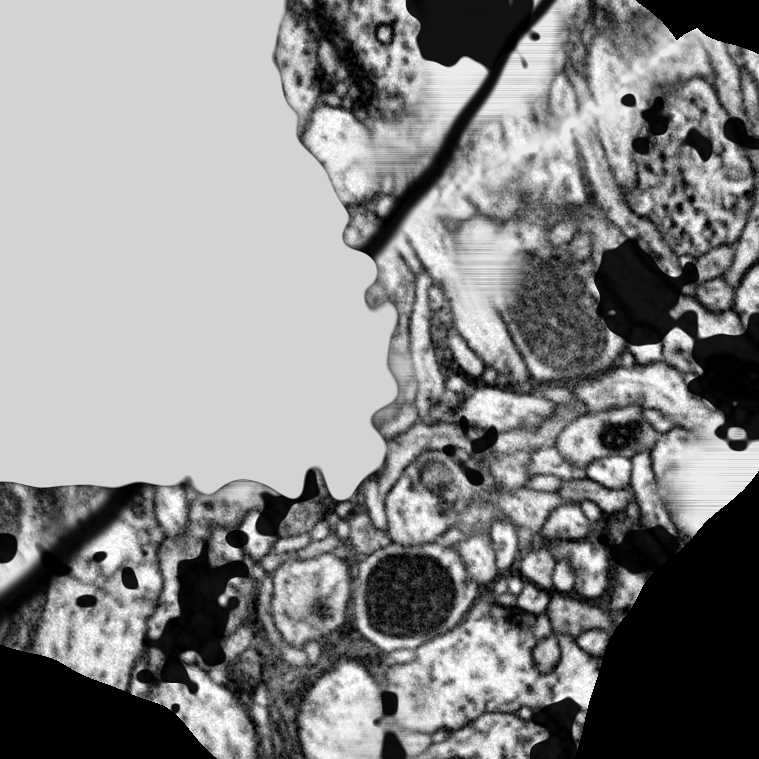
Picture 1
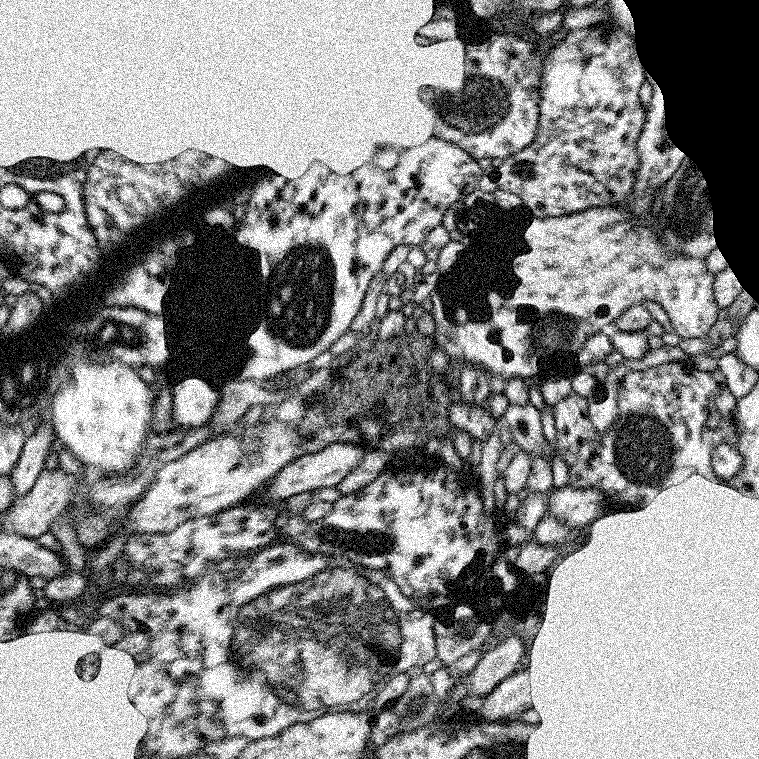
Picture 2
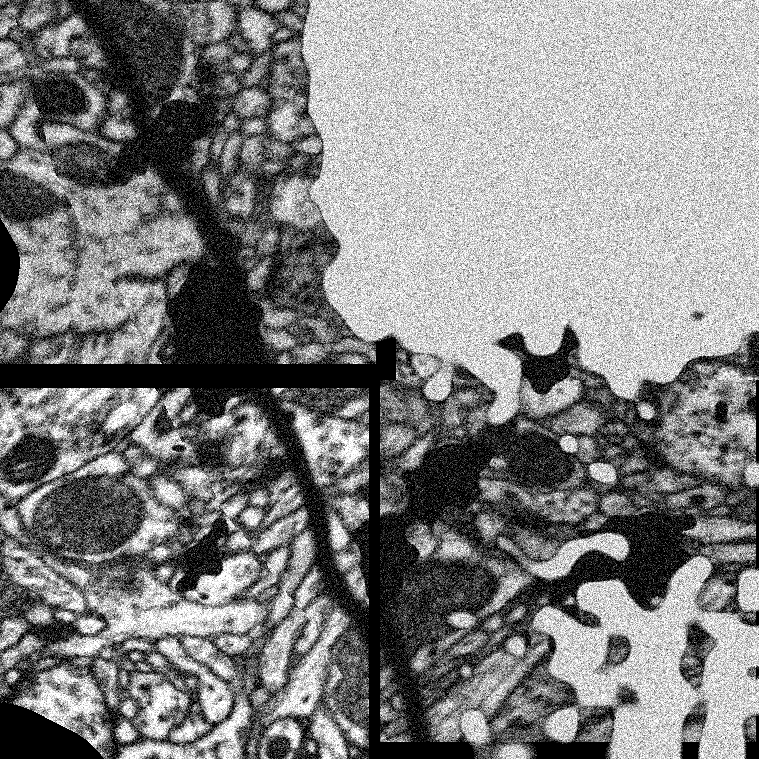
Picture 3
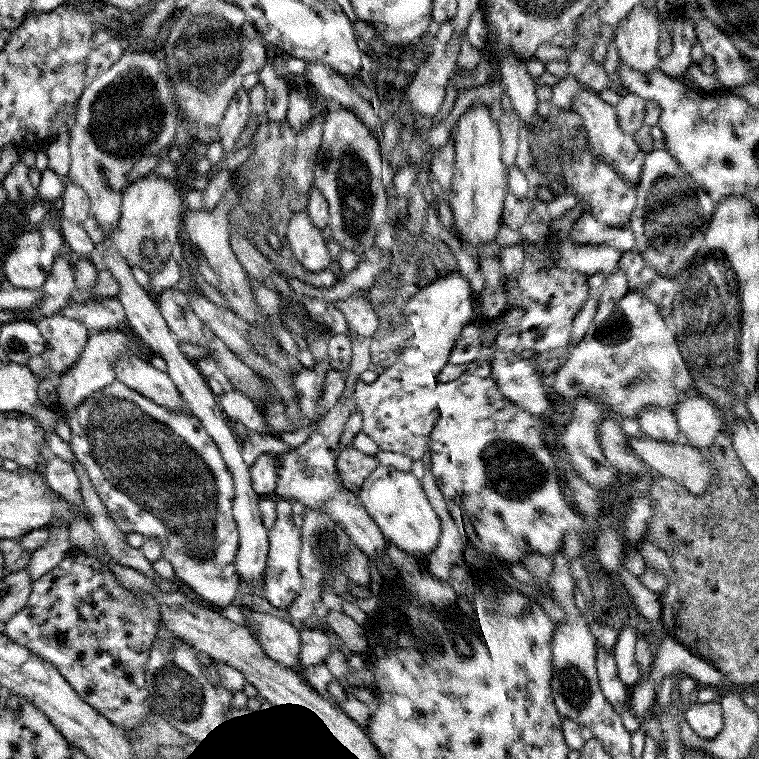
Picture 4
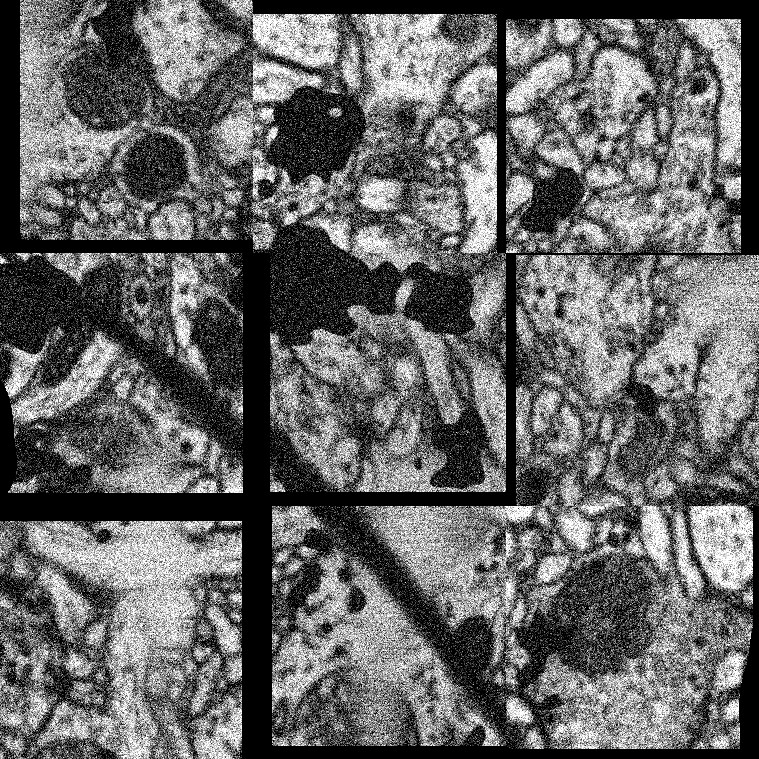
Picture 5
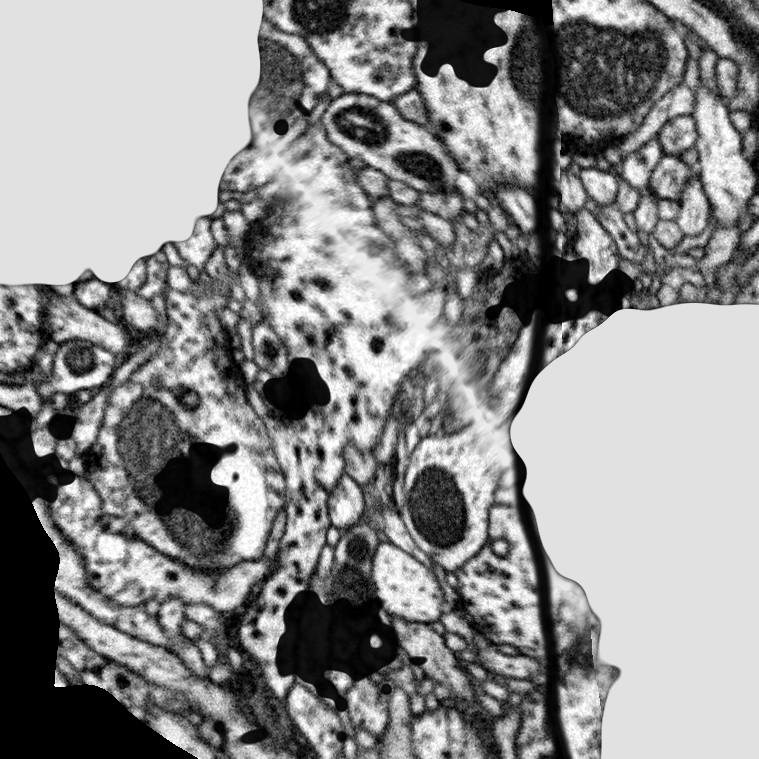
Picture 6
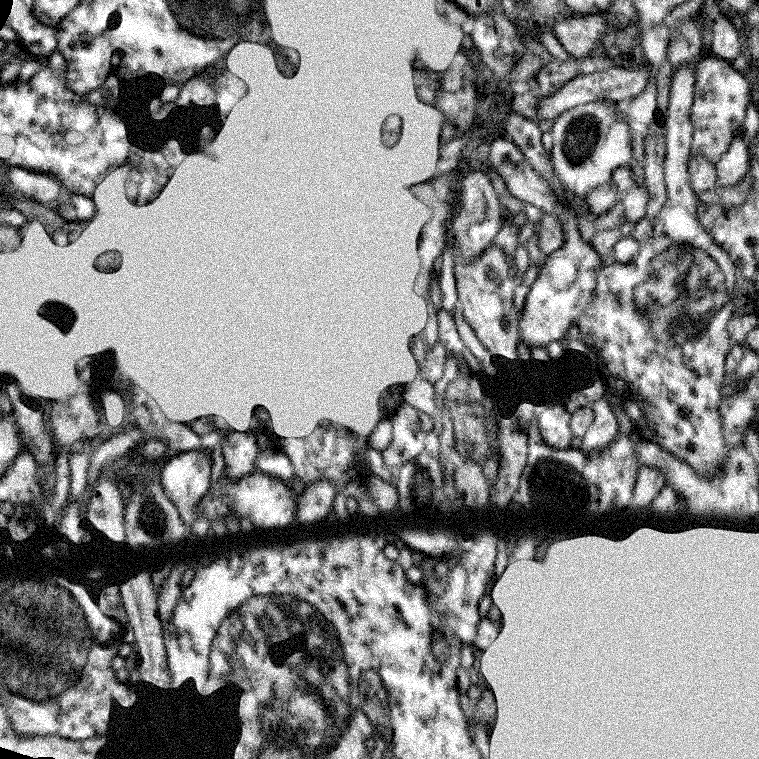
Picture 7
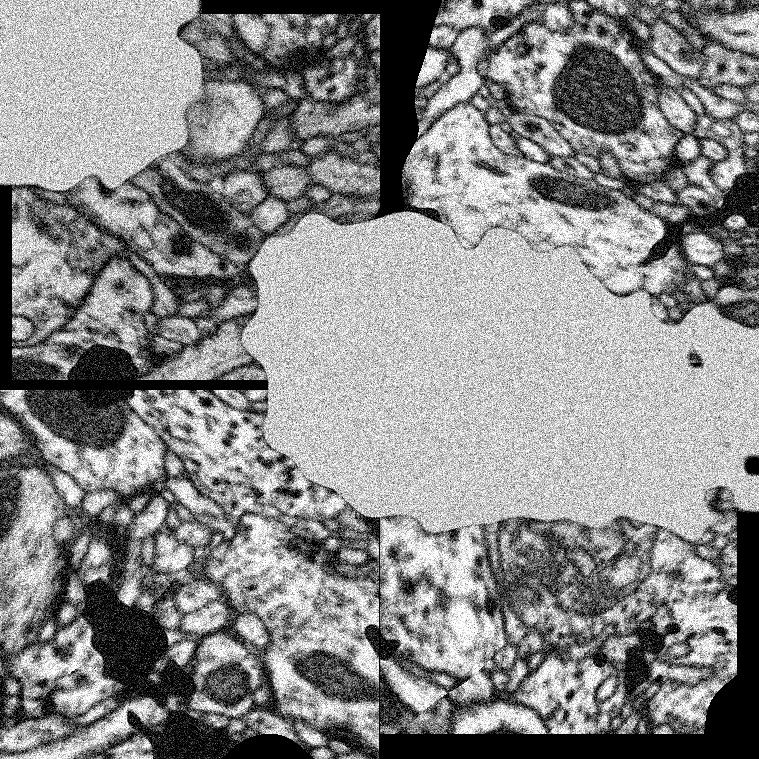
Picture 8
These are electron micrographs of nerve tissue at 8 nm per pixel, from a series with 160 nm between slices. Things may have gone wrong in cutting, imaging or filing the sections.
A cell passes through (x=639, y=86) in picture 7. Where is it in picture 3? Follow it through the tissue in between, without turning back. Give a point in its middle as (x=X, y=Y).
(x=38, y=12)

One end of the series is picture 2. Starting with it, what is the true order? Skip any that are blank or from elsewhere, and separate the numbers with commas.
2, 8, 6, 3, 4, 1, 5, 7

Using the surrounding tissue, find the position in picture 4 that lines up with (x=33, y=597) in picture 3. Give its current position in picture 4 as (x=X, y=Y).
(x=90, y=35)

